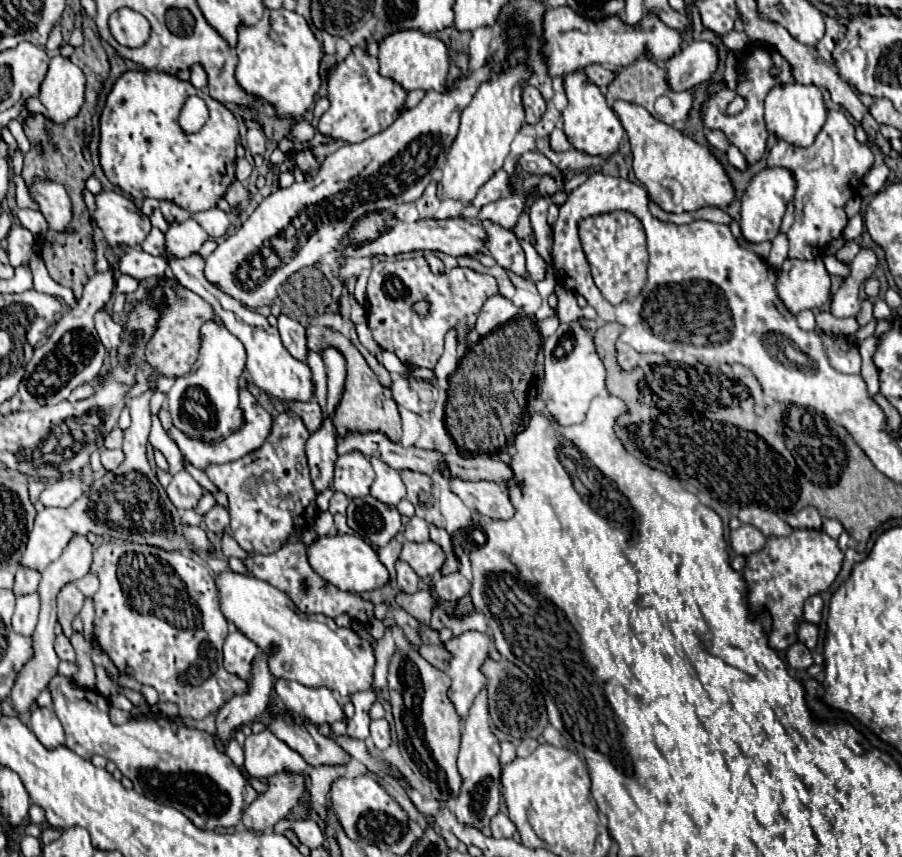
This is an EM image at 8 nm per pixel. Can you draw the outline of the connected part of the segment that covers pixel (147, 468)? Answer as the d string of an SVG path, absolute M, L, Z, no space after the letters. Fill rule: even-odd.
M149 390L129 402L129 412L133 422L129 430L125 430L125 440L123 440L125 460L121 462L121 466L115 472L109 472L101 480L93 482L87 488L87 492L69 508L65 510L45 508L43 512L39 512L35 518L35 526L29 534L27 550L23 554L21 564L43 572L53 560L61 556L63 548L69 544L69 540L75 534L87 536L89 532L95 532L97 536L105 536L105 538L121 538L121 540L131 540L139 544L151 544L167 552L187 552L191 556L215 554L215 548L211 546L205 530L201 530L199 526L181 524L179 510L167 498L163 486L159 484L155 476L153 466L149 464L149 458L147 458L147 446L149 446L147 438L151 432L149 398L153 392L155 390ZM119 494L125 500L117 500Z

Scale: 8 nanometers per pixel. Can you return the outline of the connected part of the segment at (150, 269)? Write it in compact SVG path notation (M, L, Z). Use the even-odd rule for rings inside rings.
M127 248L121 258L119 258L119 268L121 274L133 276L135 280L147 280L147 278L159 278L167 272L167 262L165 258L153 258L145 254L143 250L137 248ZM149 274L149 276L147 276Z

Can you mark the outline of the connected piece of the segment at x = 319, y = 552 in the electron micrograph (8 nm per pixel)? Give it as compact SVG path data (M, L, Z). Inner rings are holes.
M335 534L335 536L319 536L307 546L307 558L311 568L325 578L329 584L337 586L339 590L347 592L363 592L375 590L389 582L387 568L379 562L375 550L363 540L353 534Z

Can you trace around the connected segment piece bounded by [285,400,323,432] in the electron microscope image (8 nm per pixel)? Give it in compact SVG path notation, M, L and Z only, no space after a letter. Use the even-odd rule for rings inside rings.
M309 400L309 402L285 402L287 410L293 410L305 424L305 428L309 432L315 432L321 426L323 420L323 412L321 406L317 404L317 400Z

